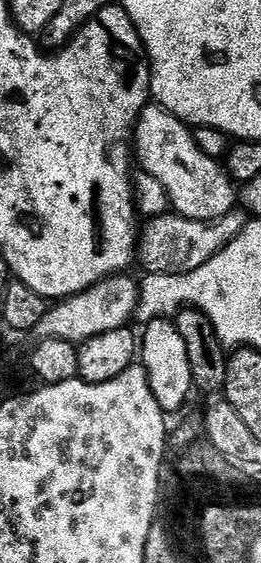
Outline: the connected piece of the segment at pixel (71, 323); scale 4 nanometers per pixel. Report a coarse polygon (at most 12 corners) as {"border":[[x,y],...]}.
{"border":[[112,275],[56,302],[38,334],[79,345],[128,326],[140,284]]}

